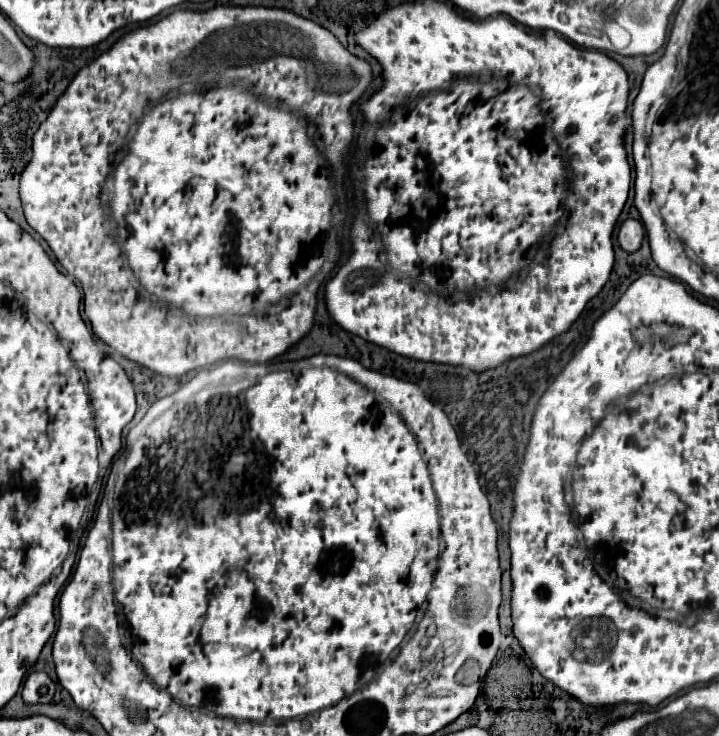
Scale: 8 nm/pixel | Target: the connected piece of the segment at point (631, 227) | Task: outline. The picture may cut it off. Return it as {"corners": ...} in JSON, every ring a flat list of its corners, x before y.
{"corners":[[628,219,620,225,620,231,618,231,618,243,624,251,628,253,634,253,640,249,642,245,642,239,644,239,644,225,636,219]]}

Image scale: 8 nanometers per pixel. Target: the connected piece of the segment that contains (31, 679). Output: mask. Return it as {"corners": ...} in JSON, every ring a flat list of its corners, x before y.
{"corners":[[32,671,22,687,22,699,26,703,50,703,54,697,54,683,44,671]]}

